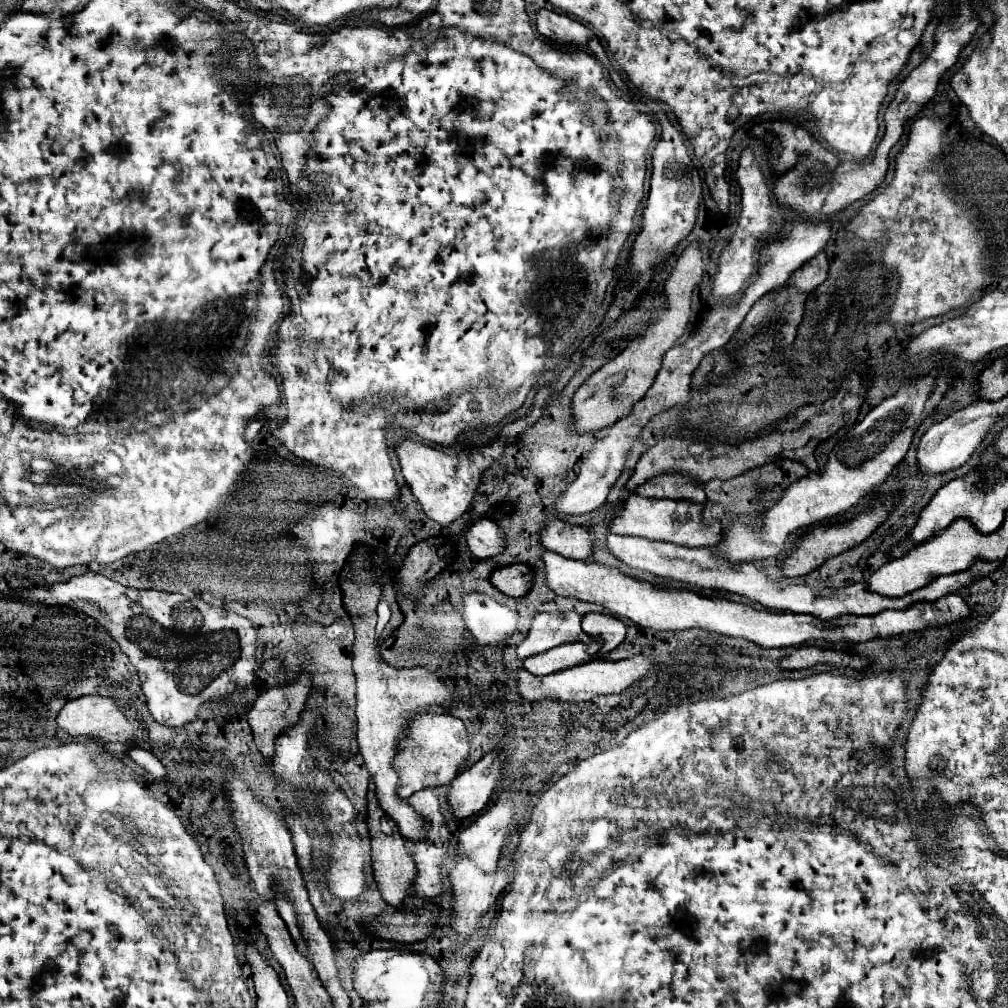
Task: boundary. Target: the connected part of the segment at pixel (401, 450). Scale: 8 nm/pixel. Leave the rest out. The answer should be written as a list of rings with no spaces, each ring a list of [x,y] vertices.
[[[538,405],[534,407],[534,411],[524,417],[524,419],[518,419],[518,421],[512,421],[510,425],[504,425],[502,431],[494,437],[494,441],[488,445],[488,447],[470,447],[468,453],[466,449],[460,451],[458,455],[450,455],[450,453],[444,453],[442,449],[438,447],[432,447],[432,445],[426,445],[426,443],[418,443],[414,441],[412,437],[398,437],[396,439],[396,445],[394,445],[394,451],[398,455],[398,461],[400,461],[400,467],[402,467],[402,475],[412,491],[412,495],[420,501],[422,509],[426,511],[426,515],[440,523],[440,525],[450,525],[452,521],[456,521],[470,505],[472,501],[472,495],[480,483],[480,473],[494,461],[500,457],[502,449],[496,447],[500,441],[504,441],[502,437],[512,437],[516,435],[518,431],[524,431],[528,425],[532,425],[534,421],[540,419],[544,411],[544,405]]]

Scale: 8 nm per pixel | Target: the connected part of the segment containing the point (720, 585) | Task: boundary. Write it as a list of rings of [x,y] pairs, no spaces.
[[[608,535],[606,537],[606,547],[608,551],[626,563],[628,567],[648,571],[652,575],[672,579],[672,581],[682,581],[682,583],[692,583],[698,587],[708,587],[708,589],[722,589],[730,591],[742,597],[748,597],[752,601],[762,603],[768,609],[778,609],[778,611],[792,611],[792,613],[808,613],[814,617],[824,619],[836,619],[842,615],[876,615],[884,609],[908,609],[910,605],[918,601],[936,601],[948,593],[954,593],[956,589],[968,585],[974,577],[978,575],[988,575],[992,573],[998,563],[988,563],[988,561],[976,561],[968,571],[962,573],[952,573],[952,575],[940,575],[932,583],[928,583],[922,589],[916,589],[904,597],[884,597],[878,593],[872,593],[866,589],[866,583],[854,583],[848,587],[838,587],[838,589],[824,589],[816,591],[806,585],[790,585],[790,587],[778,587],[764,571],[760,571],[754,563],[738,563],[738,565],[728,565],[724,561],[716,561],[712,553],[704,547],[700,549],[690,549],[690,547],[680,547],[674,543],[666,541],[652,541],[644,537],[626,537],[626,535]]]

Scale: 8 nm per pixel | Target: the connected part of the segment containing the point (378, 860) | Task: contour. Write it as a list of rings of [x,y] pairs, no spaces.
[[[370,779],[368,785],[368,829],[372,835],[372,869],[374,869],[374,879],[378,883],[378,889],[384,897],[384,901],[388,905],[392,905],[396,911],[402,911],[402,901],[408,893],[412,893],[412,885],[416,879],[416,863],[412,859],[412,855],[408,853],[406,847],[406,839],[394,839],[394,837],[386,837],[388,833],[382,831],[382,817],[386,813],[382,811],[378,797],[376,797],[376,785],[374,779]]]

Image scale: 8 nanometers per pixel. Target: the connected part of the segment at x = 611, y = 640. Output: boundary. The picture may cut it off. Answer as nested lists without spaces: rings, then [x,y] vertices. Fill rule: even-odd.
[[[588,613],[588,615],[584,615],[582,617],[582,629],[586,631],[586,635],[594,635],[594,637],[598,637],[602,641],[602,647],[596,653],[596,657],[610,653],[626,637],[624,623],[618,617],[604,615],[604,613]]]

